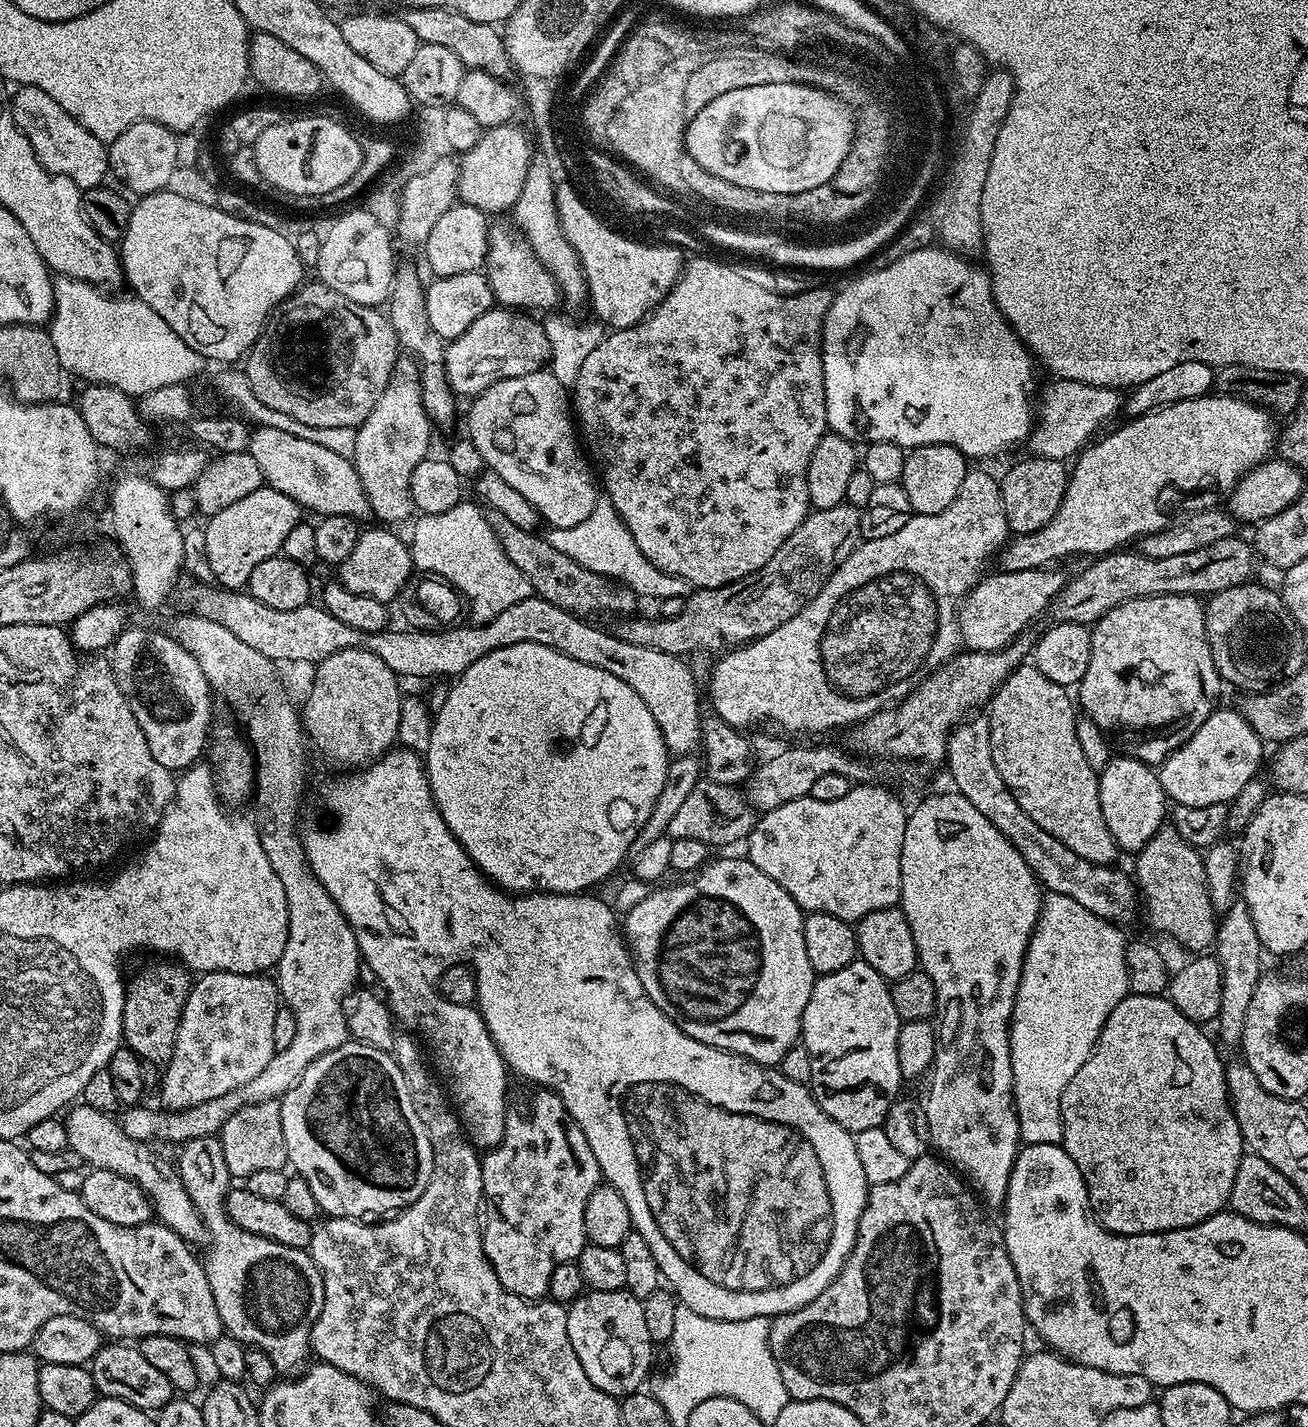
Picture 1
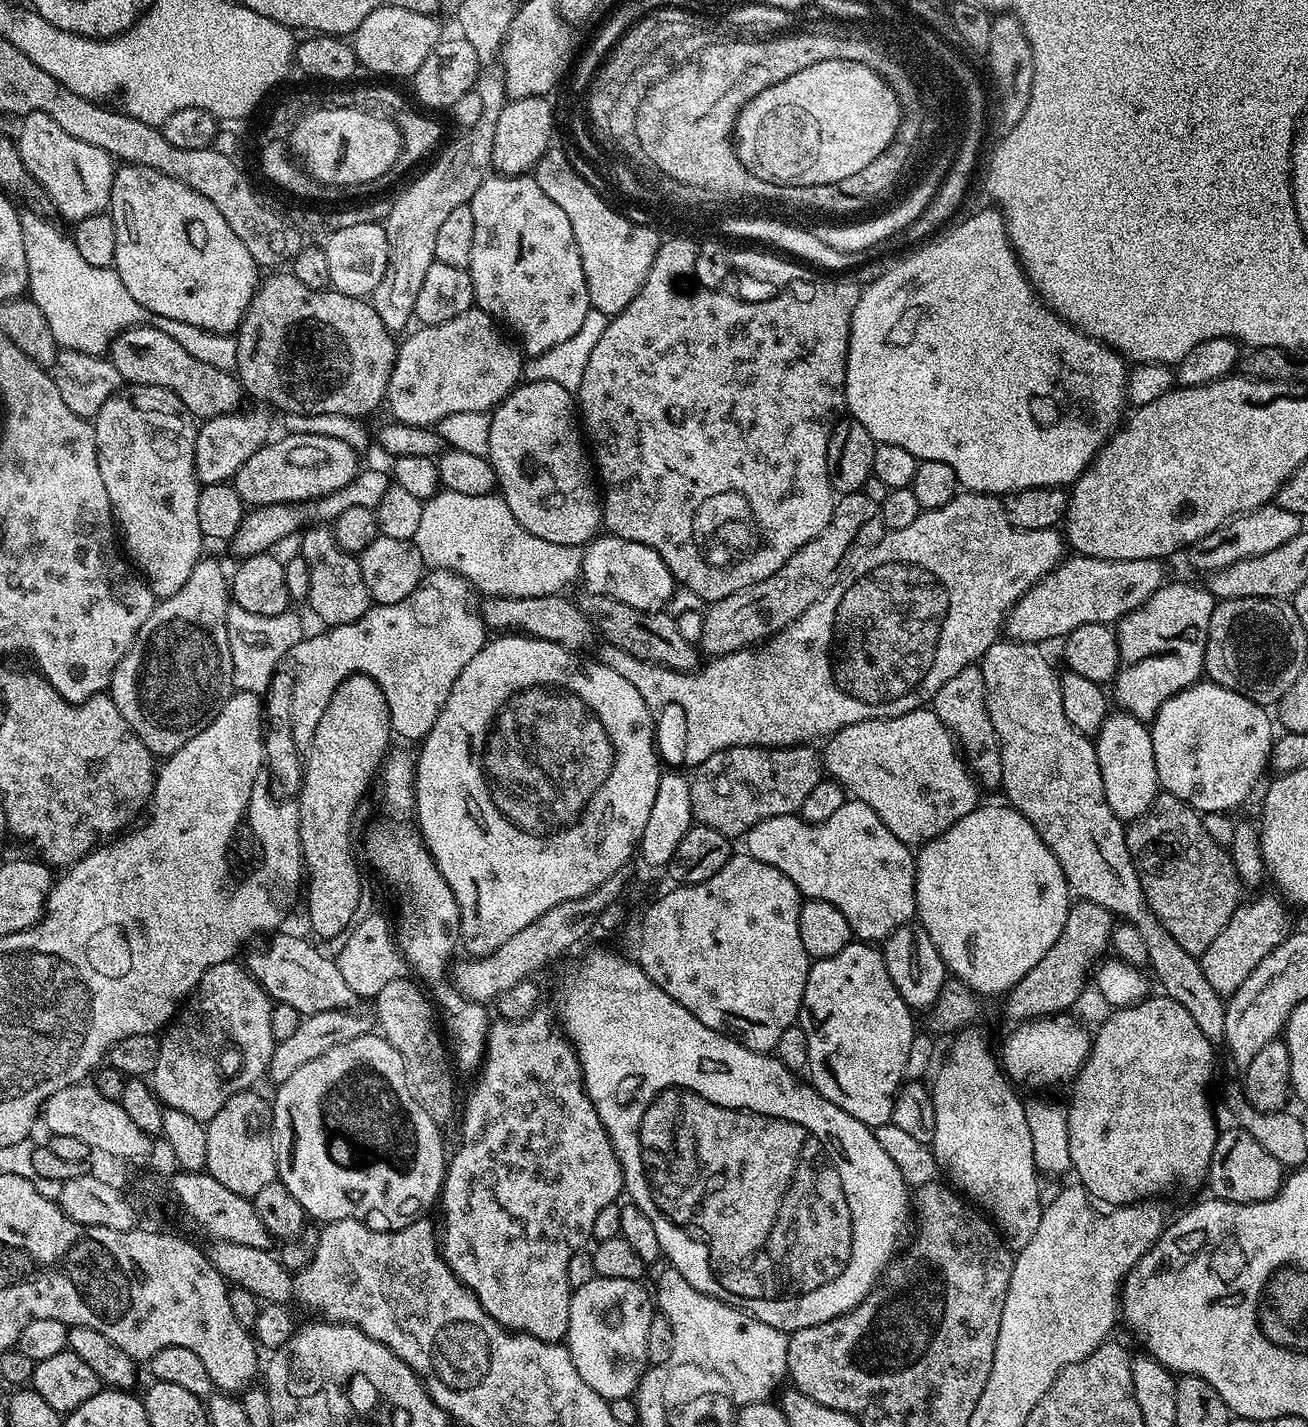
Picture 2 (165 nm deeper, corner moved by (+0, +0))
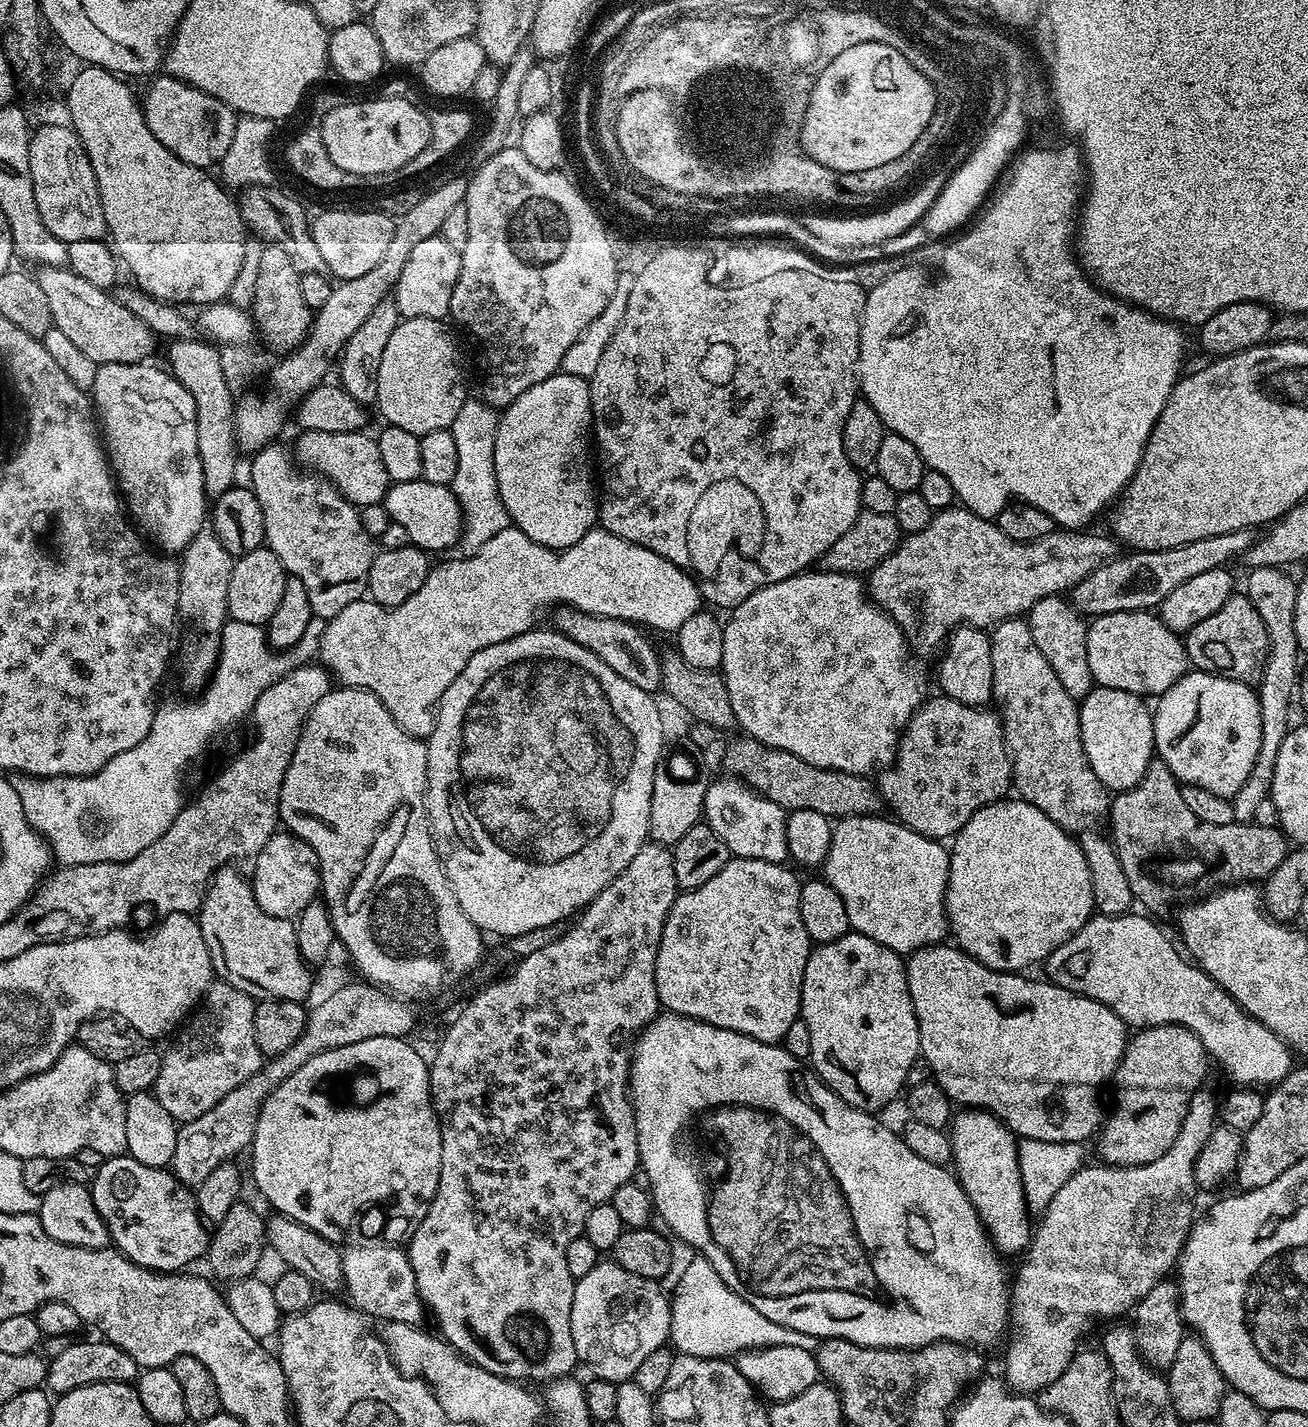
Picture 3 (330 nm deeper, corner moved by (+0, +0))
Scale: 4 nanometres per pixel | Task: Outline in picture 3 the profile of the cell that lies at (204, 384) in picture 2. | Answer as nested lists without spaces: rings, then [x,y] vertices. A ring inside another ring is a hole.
[[[67,266],[41,267],[35,273],[35,278],[38,286],[42,286],[42,291],[46,293],[46,302],[50,302],[50,314],[55,328],[62,330],[62,334],[67,334],[74,341],[74,346],[78,346],[78,350],[82,350],[82,354],[88,355],[96,365],[114,362],[138,364],[151,357],[148,355],[155,350],[157,337],[148,324],[139,320],[134,314],[130,314],[130,310],[126,310],[126,306],[122,306],[111,291],[78,278],[78,274],[71,272]]]

